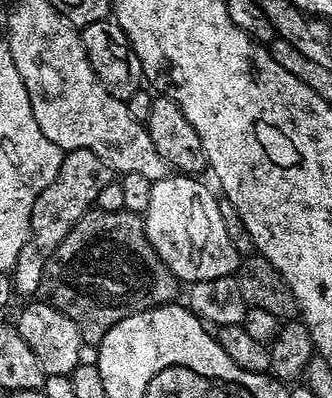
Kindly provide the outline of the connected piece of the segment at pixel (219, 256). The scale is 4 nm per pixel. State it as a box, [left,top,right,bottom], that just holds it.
[143,173,239,283]

